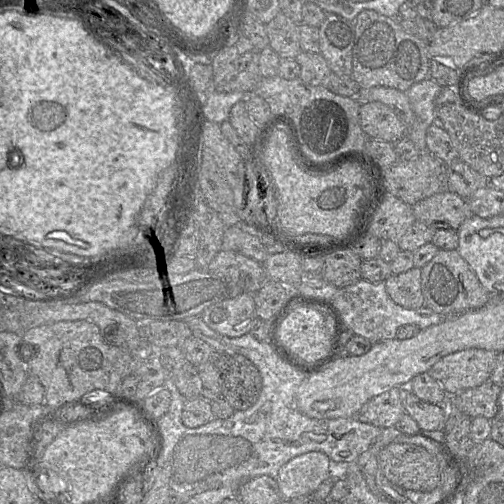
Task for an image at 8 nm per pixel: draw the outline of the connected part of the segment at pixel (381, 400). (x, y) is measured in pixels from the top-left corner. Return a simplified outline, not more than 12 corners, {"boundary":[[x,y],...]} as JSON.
{"boundary":[[407,387],[373,397],[356,418],[381,429],[394,427],[405,413]]}

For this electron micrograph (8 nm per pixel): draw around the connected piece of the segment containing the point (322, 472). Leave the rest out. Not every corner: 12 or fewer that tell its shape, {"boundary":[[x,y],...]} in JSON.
{"boundary":[[319,451],[292,458],[276,477],[282,500],[311,495],[330,479]]}

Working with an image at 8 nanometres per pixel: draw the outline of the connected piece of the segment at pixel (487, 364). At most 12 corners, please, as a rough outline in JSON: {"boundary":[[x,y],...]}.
{"boundary":[[470,348],[428,371],[449,396],[489,381],[498,353]]}

